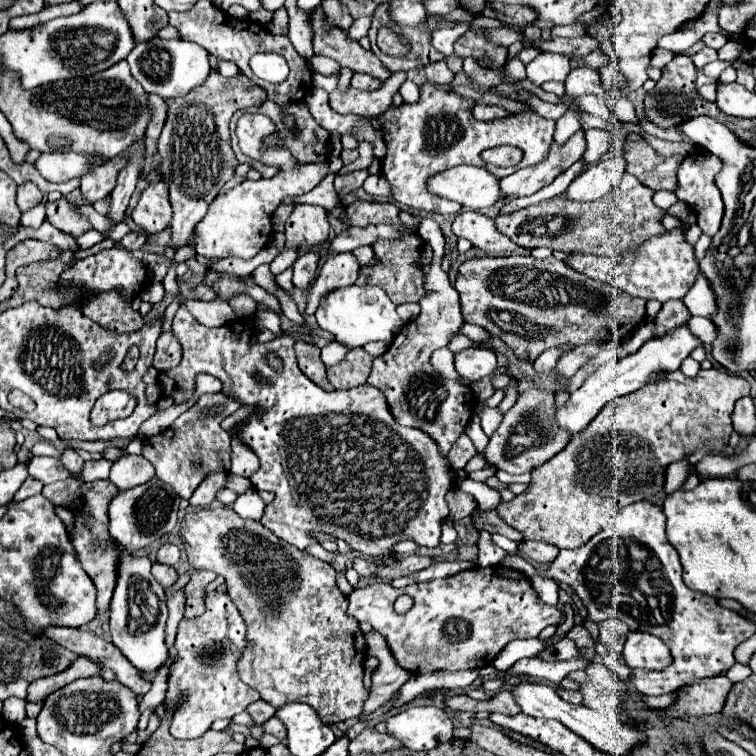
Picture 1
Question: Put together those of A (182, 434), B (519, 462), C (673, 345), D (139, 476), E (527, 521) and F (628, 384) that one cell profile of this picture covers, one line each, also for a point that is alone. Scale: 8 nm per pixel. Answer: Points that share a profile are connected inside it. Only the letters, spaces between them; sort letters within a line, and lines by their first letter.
A
B
C F
D
E

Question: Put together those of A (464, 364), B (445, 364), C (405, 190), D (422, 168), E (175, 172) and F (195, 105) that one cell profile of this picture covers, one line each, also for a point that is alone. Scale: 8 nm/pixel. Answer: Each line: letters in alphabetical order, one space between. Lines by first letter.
A
B
C D
E F

